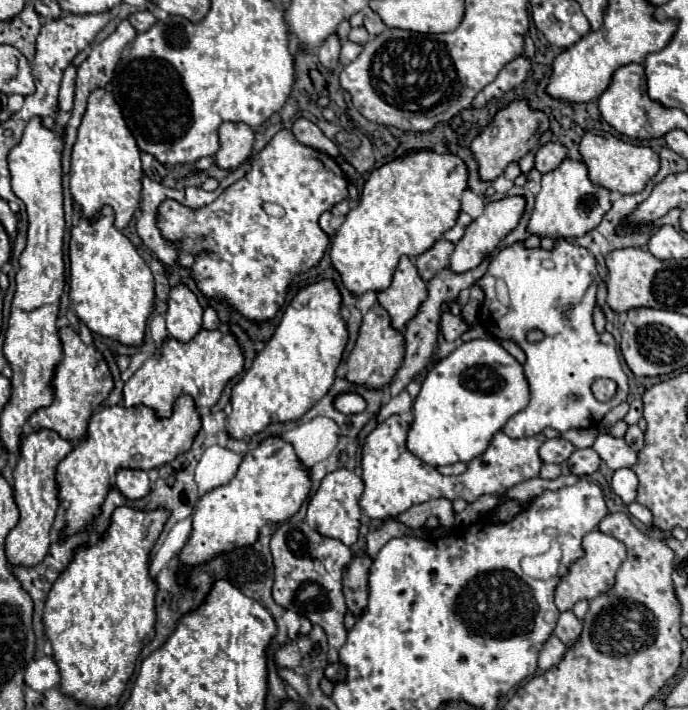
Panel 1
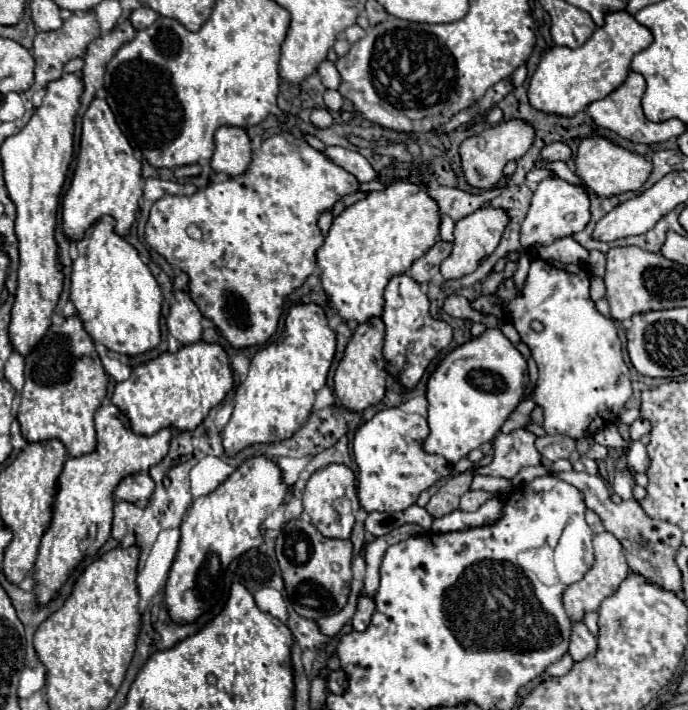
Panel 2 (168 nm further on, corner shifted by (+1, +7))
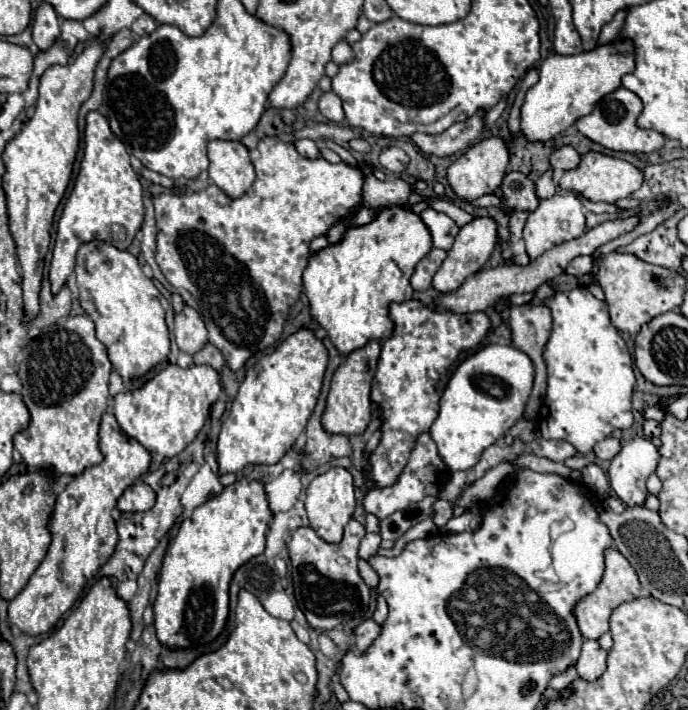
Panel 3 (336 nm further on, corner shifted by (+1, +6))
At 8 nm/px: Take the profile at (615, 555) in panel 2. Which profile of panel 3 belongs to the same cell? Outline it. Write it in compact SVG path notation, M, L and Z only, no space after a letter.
M616 549L606 551L606 571L604 571L602 583L598 585L594 595L588 595L586 599L582 599L582 603L578 603L578 607L574 609L574 615L578 619L582 637L584 639L600 639L606 631L610 631L608 619L610 619L612 611L620 603L634 601L638 597L640 597L640 581L638 581L638 575L636 575L634 567L626 561L626 557L620 551L616 551Z

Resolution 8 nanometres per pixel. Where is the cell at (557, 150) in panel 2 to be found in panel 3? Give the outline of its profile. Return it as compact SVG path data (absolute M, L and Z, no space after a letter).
M566 145L566 147L560 147L560 149L556 149L552 153L550 163L552 163L554 169L564 169L564 171L576 169L578 163L580 163L580 155L578 155L578 151L574 147Z

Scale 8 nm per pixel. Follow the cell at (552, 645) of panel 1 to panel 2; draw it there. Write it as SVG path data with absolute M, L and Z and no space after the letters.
M564 654L558 662L554 662L554 664L550 664L550 666L546 668L546 674L548 674L548 676L562 676L562 674L566 674L566 672L570 670L572 664L574 664L574 660L570 658L570 654Z

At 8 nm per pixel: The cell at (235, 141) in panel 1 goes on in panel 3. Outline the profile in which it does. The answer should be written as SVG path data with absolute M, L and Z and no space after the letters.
M210 141L210 179L228 197L242 197L254 183L254 167L248 149L240 141Z

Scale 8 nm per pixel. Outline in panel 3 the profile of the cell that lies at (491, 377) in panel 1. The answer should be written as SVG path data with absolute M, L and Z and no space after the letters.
M488 345L468 357L450 377L440 413L430 435L450 471L466 471L478 463L484 449L494 445L522 417L534 383L534 365L526 353L512 345Z

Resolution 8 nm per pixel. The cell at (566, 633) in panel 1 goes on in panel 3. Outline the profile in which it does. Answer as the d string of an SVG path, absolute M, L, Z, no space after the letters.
M584 641L576 669L584 681L596 681L606 671L606 651L598 645L598 641Z

